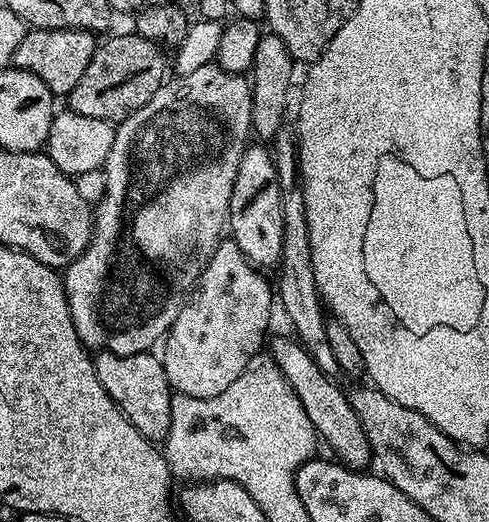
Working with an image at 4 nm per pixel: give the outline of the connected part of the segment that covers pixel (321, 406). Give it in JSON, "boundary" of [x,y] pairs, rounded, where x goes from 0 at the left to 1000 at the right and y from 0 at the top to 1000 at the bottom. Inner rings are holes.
{"boundary":[[[571,642],[562,651],[552,651],[552,693],[587,724],[587,736],[599,745],[607,768],[616,768],[620,795],[632,799],[638,828],[654,843],[661,839],[669,847],[671,860],[679,864],[675,870],[703,895],[718,902],[757,897],[751,893],[761,893],[763,881],[755,837],[746,837],[746,822],[738,822],[738,807],[730,807],[730,791],[722,791],[722,776],[710,764],[710,749],[693,743],[677,728],[679,720],[644,697],[640,684],[632,684],[632,676],[611,659],[609,649],[587,642]]]}

